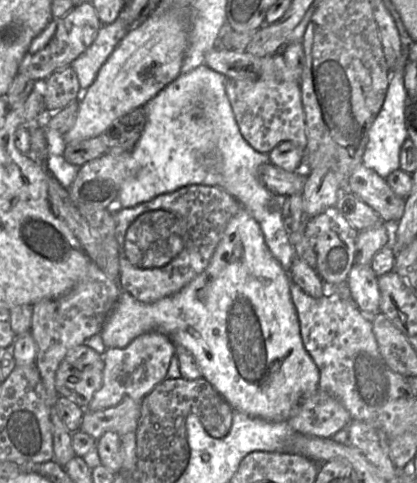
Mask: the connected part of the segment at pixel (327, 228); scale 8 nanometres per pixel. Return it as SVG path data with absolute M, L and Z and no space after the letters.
M335 206L307 219L305 235L317 256L314 269L325 284L339 284L346 281L350 269L354 265L358 232Z

